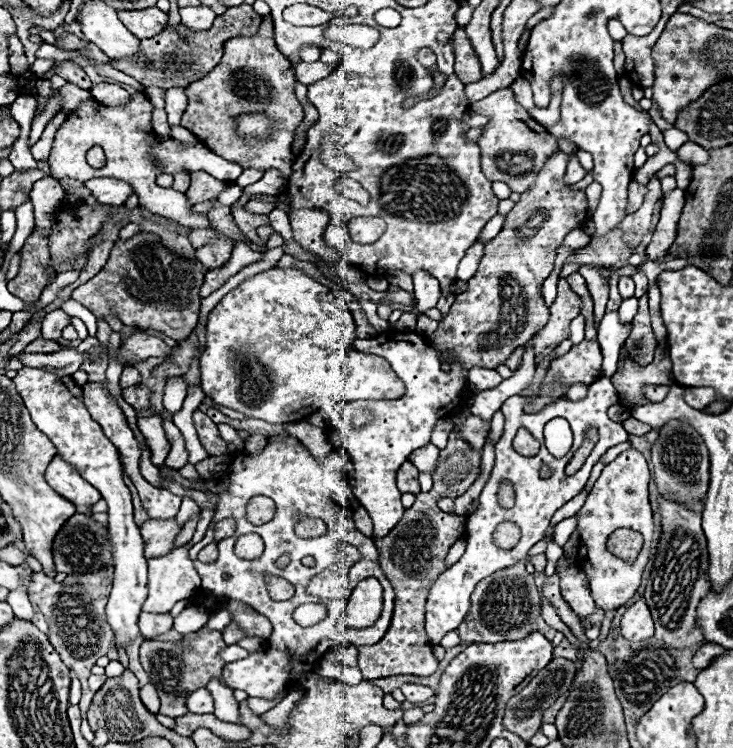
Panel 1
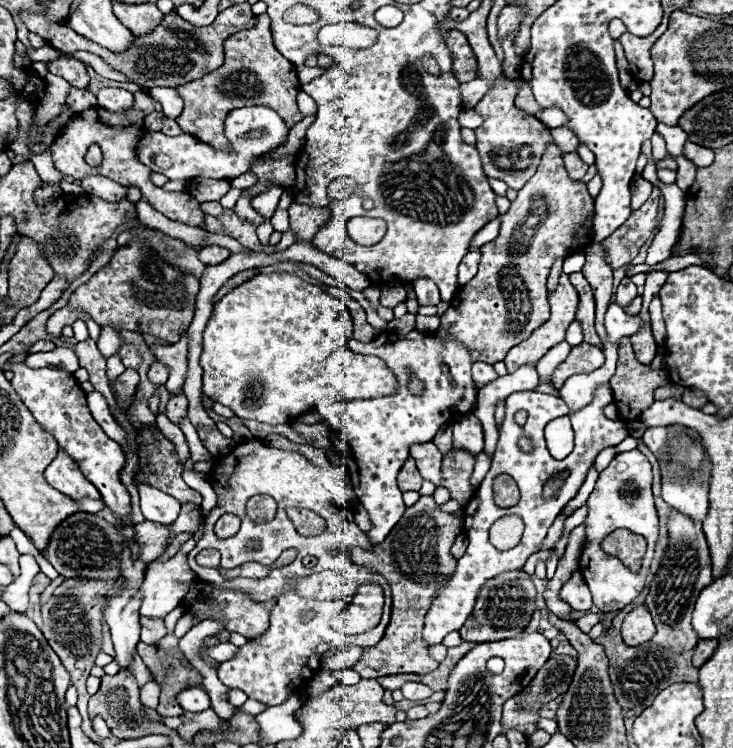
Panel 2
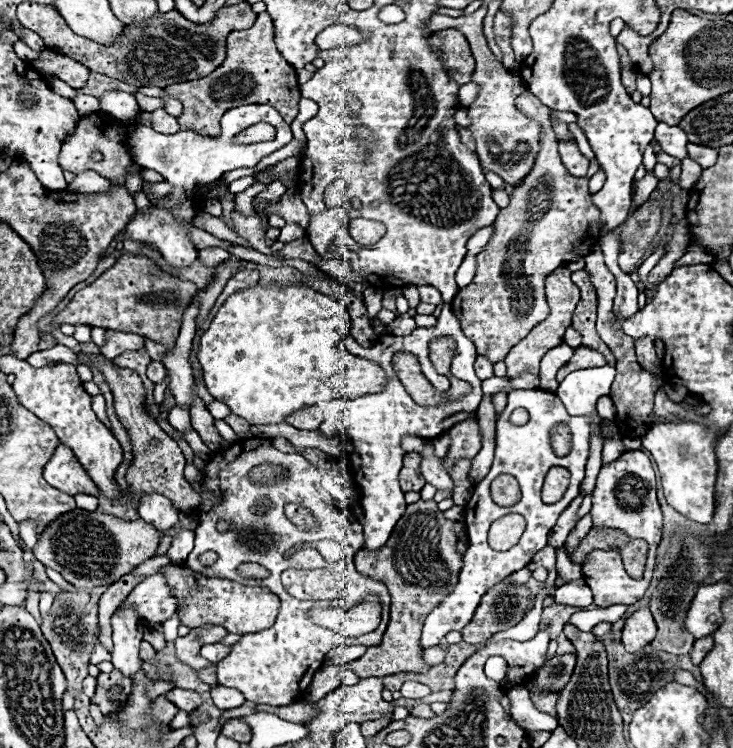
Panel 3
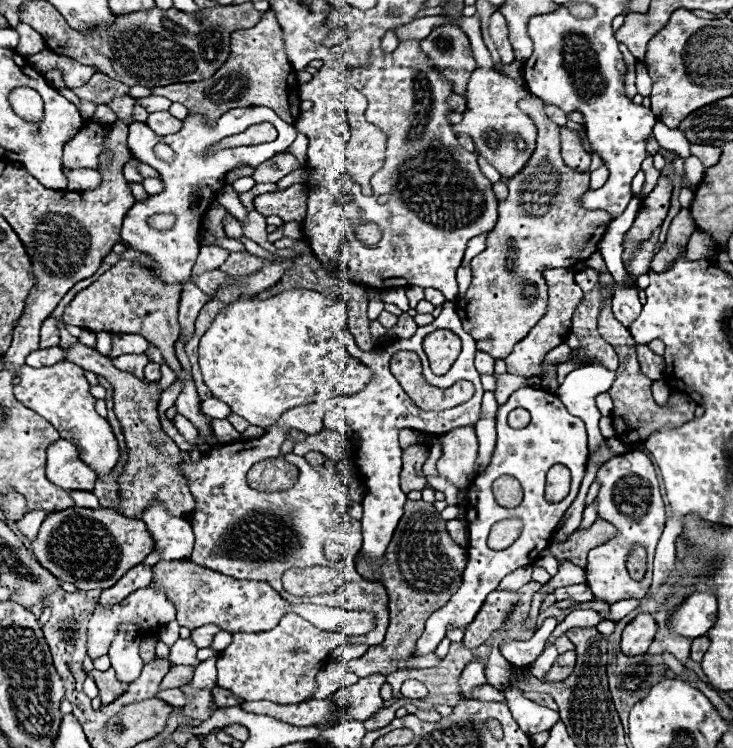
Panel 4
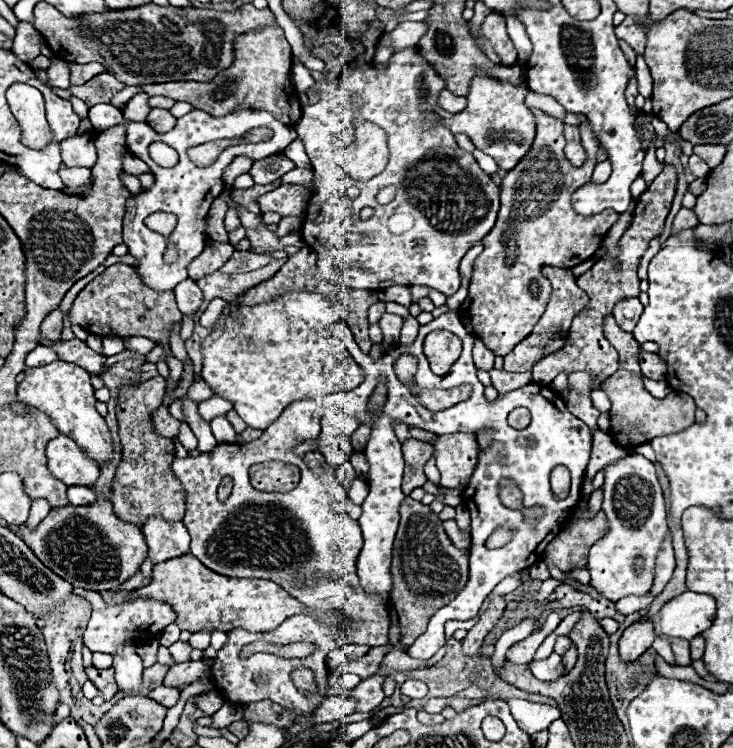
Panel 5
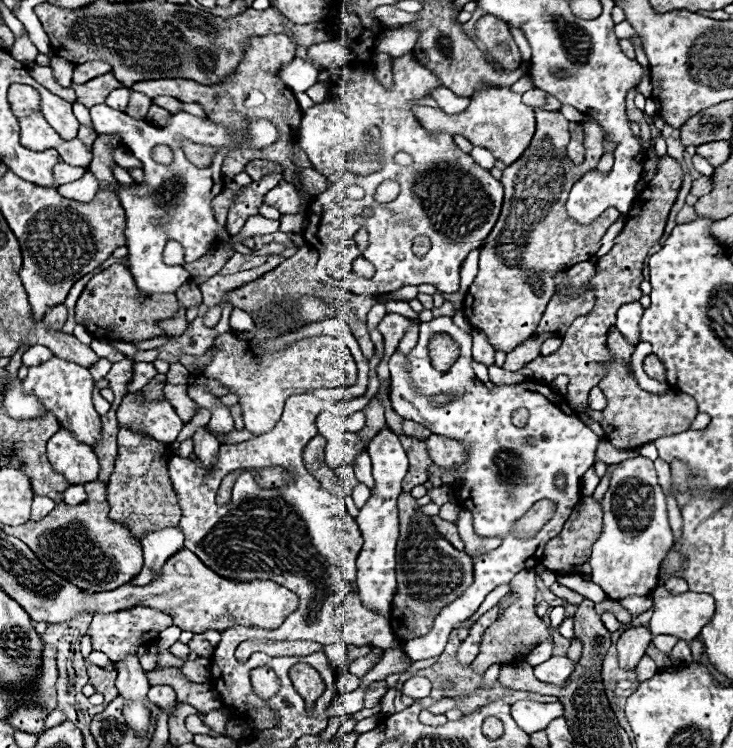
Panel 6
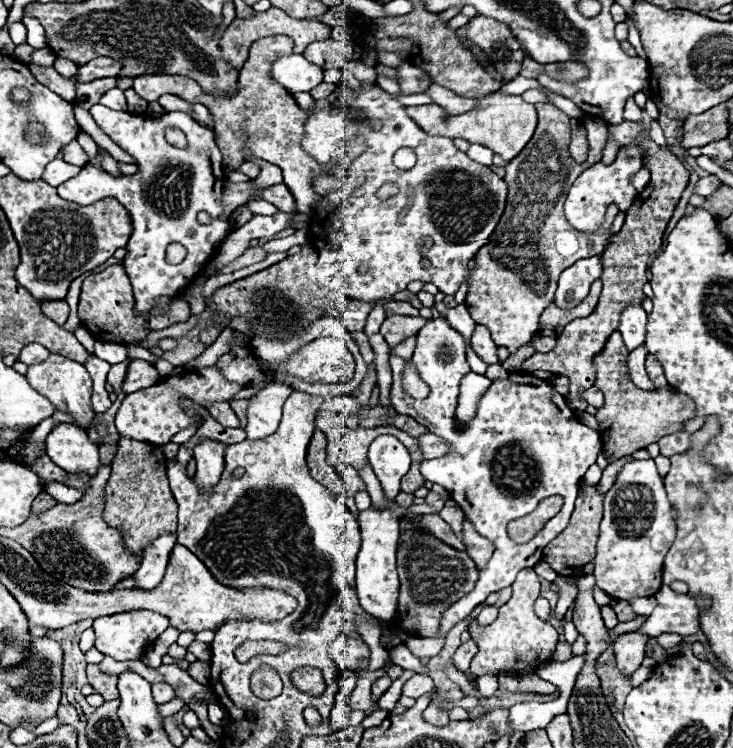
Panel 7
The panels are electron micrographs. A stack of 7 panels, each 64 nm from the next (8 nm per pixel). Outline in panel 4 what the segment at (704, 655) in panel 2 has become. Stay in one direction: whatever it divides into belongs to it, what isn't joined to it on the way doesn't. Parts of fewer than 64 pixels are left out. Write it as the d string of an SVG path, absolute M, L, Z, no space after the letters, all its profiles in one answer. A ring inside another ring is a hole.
M708 636L694 638L694 642L692 642L692 650L690 650L690 658L692 658L694 662L702 662L702 656L704 656L704 652L708 650L708 646L710 646Z

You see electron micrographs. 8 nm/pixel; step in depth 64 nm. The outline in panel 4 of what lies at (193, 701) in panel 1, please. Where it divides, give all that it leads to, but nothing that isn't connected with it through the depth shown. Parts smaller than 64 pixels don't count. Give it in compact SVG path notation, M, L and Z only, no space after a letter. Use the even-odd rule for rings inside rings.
M172 688L172 690L162 690L158 692L158 698L168 702L174 708L184 708L188 704L188 696L180 690L180 688Z

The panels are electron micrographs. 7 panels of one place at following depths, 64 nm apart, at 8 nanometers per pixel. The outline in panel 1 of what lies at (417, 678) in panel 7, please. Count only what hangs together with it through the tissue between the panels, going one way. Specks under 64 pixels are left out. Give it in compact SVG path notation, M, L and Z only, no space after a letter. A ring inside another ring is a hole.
M406 684L406 686L402 686L400 690L404 692L406 700L408 700L408 702L412 702L412 704L426 702L428 698L432 698L432 696L434 696L434 690L432 690L432 688L428 688L428 686L422 686L422 684Z

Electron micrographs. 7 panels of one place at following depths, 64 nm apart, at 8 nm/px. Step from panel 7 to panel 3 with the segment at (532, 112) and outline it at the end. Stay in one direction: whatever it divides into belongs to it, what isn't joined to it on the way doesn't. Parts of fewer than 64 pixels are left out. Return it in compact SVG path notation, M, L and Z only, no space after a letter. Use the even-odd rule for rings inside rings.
M482 4L474 14L460 16L460 18L450 18L450 16L434 14L428 20L426 26L430 26L430 32L456 28L456 30L460 30L468 38L468 42L472 46L472 54L476 58L476 72L474 72L472 80L480 86L480 94L478 94L476 102L468 108L468 112L472 116L472 126L468 126L468 130L472 132L474 140L478 142L476 154L480 156L480 162L482 162L482 168L484 170L490 170L490 172L498 174L510 186L518 186L518 182L522 182L522 178L526 178L526 174L530 174L530 170L532 170L532 166L536 162L536 156L538 156L538 150L540 150L540 134L542 134L542 128L538 126L538 122L534 122L532 118L526 118L516 108L516 96L522 94L522 90L526 88L526 84L524 84L522 78L510 74L502 66L502 62L496 60L494 54L490 52L490 48L486 44L486 38L484 38L484 30L482 30L484 16L486 16L486 4ZM520 142L524 142L524 144L530 146L528 156L524 160L516 162L516 164L512 164L512 162L502 164L498 160L498 154L500 152L512 152Z

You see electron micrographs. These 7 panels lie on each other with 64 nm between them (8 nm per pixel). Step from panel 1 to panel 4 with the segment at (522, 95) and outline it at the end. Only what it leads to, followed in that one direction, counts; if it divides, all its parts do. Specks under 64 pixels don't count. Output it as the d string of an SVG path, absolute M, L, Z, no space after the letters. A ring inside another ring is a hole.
M528 94L518 102L518 106L534 118L538 126L538 142L536 150L530 158L530 162L524 166L520 174L508 180L508 198L500 202L498 208L498 222L494 230L488 234L486 240L486 250L480 252L478 256L472 258L472 284L466 290L464 298L456 302L456 314L462 320L462 326L470 336L476 340L478 350L490 354L496 360L504 360L510 350L514 348L516 342L520 342L536 324L538 320L546 314L546 302L548 302L548 288L544 282L542 272L550 268L570 268L576 262L582 262L590 254L598 250L598 242L604 236L606 226L610 224L610 214L606 211L586 210L582 206L582 194L588 190L590 182L590 172L578 174L570 170L562 158L560 158L560 128L546 116L544 112L544 102L540 98L534 98Z

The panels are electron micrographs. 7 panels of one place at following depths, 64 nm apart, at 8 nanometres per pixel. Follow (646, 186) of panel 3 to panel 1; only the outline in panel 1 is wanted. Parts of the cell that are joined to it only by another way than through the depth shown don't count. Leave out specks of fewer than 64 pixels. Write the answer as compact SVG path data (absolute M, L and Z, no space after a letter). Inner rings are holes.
M632 182L630 186L628 186L628 204L626 204L626 212L628 214L632 214L632 212L636 212L638 208L640 208L640 204L642 204L642 200L644 200L644 194L646 194L646 188L644 186L640 186L640 184L636 184L636 182Z

